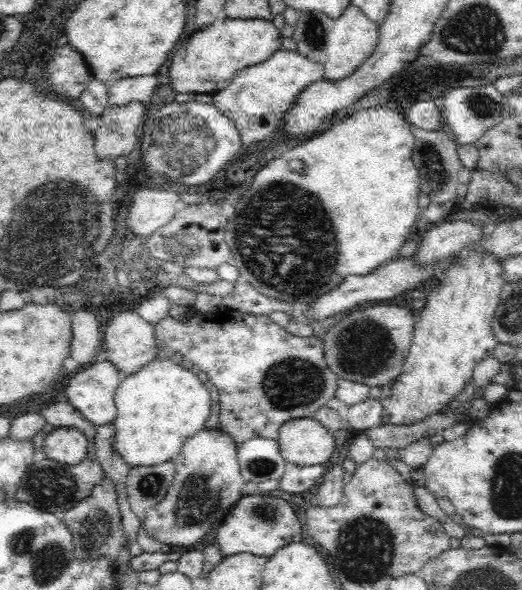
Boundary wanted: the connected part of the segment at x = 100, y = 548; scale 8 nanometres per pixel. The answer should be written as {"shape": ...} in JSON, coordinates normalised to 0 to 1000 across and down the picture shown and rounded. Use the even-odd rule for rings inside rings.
{"shape":[[[199,802],[195,810],[176,825],[172,841],[149,851],[123,876],[123,886],[134,893],[142,910],[142,941],[157,947],[178,947],[188,941],[220,949],[230,927],[238,924],[241,907],[234,892],[232,854],[222,819]]]}

